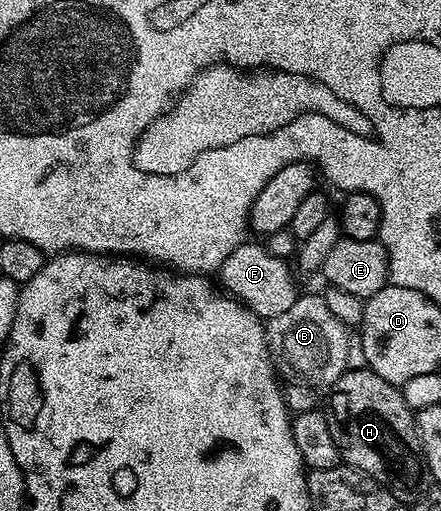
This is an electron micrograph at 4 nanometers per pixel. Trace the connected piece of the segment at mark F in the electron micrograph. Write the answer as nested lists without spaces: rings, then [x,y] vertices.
[[[244,242],[224,258],[220,269],[222,276],[221,287],[235,300],[246,305],[255,316],[269,322],[276,318],[276,314],[284,314],[292,302],[296,302],[300,295],[300,289],[294,285],[290,277],[291,265],[280,258],[272,258],[268,250],[261,243],[250,244]]]

